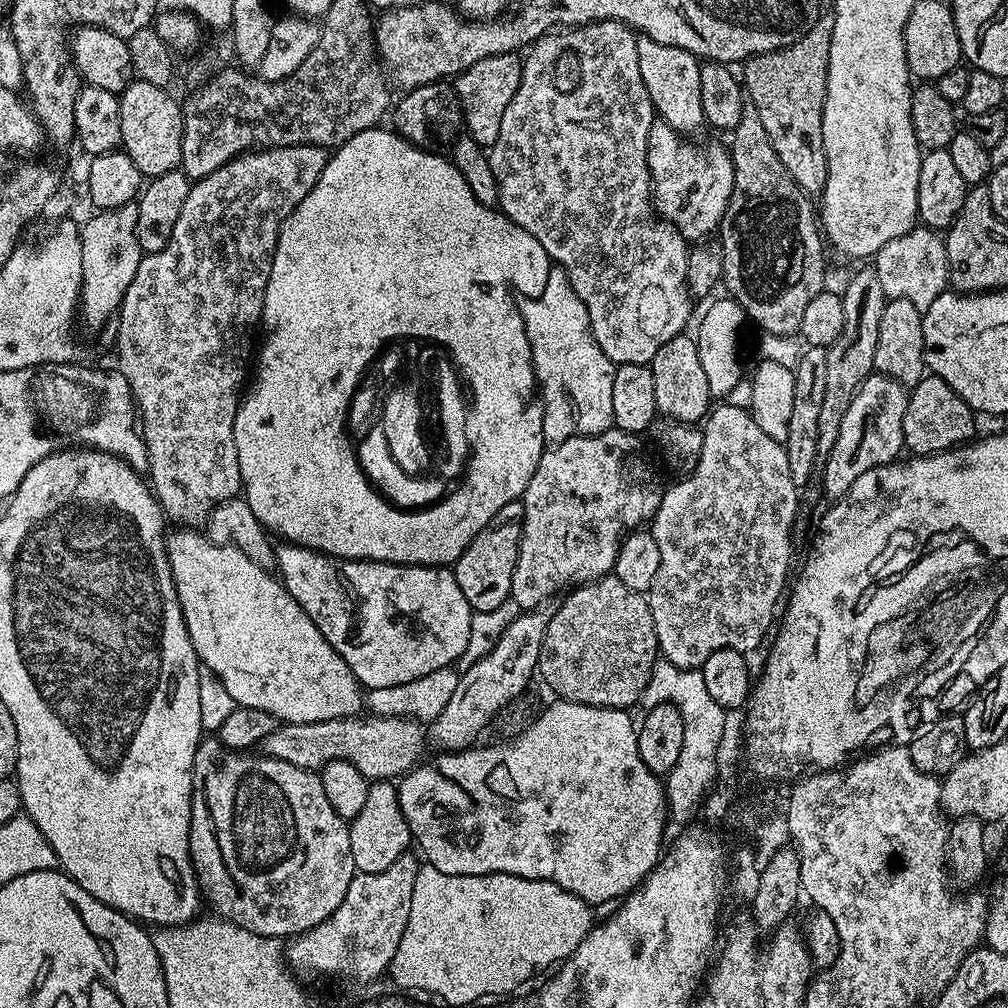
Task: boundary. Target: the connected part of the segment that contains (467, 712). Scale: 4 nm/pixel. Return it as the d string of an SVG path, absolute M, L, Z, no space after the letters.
M541 606L538 608L533 608L531 610L524 610L521 611L520 615L514 616L512 621L508 623L504 631L502 631L502 636L498 638L497 644L494 646L492 650L488 654L486 654L482 658L478 658L476 662L474 662L474 666L470 667L470 669L466 670L465 672L460 673L460 681L458 682L458 690L454 690L454 694L450 698L449 704L442 709L442 714L438 714L438 718L434 721L431 721L430 724L430 736L437 740L438 743L441 744L441 749L444 750L464 750L467 749L469 746L475 745L477 743L476 740L480 736L480 731L483 730L484 727L487 726L488 723L491 722L492 719L495 718L496 715L499 714L500 711L503 710L504 707L507 706L511 700L516 700L519 698L520 695L523 694L524 691L528 688L528 683L531 682L532 676L534 680L534 673L537 671L538 665L540 663L540 651L542 650L542 638L546 634L546 626L550 622L550 618L552 617L553 609L548 606Z

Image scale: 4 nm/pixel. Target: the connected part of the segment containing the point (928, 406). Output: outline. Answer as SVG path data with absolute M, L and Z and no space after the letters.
M926 374L908 392L906 414L902 418L904 448L918 456L930 456L934 452L946 452L971 441L977 435L976 420L972 408L942 378Z

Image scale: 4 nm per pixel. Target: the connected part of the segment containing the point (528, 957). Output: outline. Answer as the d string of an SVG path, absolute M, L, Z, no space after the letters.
M427 862L421 863L420 869L418 870L418 878L414 878L414 894L410 898L410 918L406 922L406 930L402 934L402 942L398 942L398 950L394 954L392 959L392 967L390 969L390 977L400 988L413 988L416 992L429 992L432 996L441 996L448 1004L472 1004L475 1000L480 1000L483 996L504 996L507 997L509 994L507 992L512 992L515 988L520 988L528 979L531 978L535 972L547 973L548 967L553 964L553 966L559 965L561 962L568 959L572 955L572 951L578 946L578 942L582 942L582 938L586 938L586 934L592 931L594 927L594 919L592 920L593 909L585 902L582 898L578 898L574 894L570 894L566 890L562 890L558 885L553 884L550 880L527 880L521 876L511 876L505 872L499 872L498 874L490 874L489 876L455 876L454 874L442 874L442 870L438 870L433 864Z

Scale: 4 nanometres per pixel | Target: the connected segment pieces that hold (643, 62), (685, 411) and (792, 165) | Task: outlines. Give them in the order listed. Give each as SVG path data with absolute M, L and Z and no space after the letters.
M637 35L638 70L642 74L642 82L646 86L646 94L650 94L655 115L664 120L681 134L692 134L706 121L702 114L702 78L700 77L701 61L693 52L682 50L678 46L664 46L662 42L654 42L654 38Z
M681 334L670 338L666 346L654 354L651 365L654 374L654 398L656 411L661 417L675 420L677 424L696 426L707 417L714 404L710 394L710 382L706 382L706 373L698 359L698 346L691 335Z
M827 19L817 20L816 25L798 42L777 52L753 56L743 65L742 84L747 99L758 106L758 118L770 134L770 146L782 158L782 166L805 190L823 190L826 186L828 163L822 142L822 114L828 85L828 63L832 26Z

